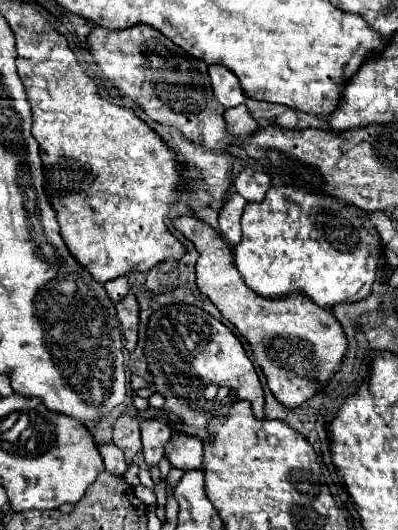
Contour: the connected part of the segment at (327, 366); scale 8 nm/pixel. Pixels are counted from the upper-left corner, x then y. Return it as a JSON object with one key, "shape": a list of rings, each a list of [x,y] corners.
{"shape":[[[193,216],[173,220],[173,226],[195,244],[199,258],[195,266],[195,282],[199,290],[219,308],[219,312],[249,342],[255,362],[261,366],[273,396],[287,408],[301,406],[321,386],[325,386],[341,368],[347,350],[347,338],[329,310],[319,308],[309,296],[293,292],[271,300],[253,292],[239,276],[233,264],[233,252],[227,240],[207,222]]]}

